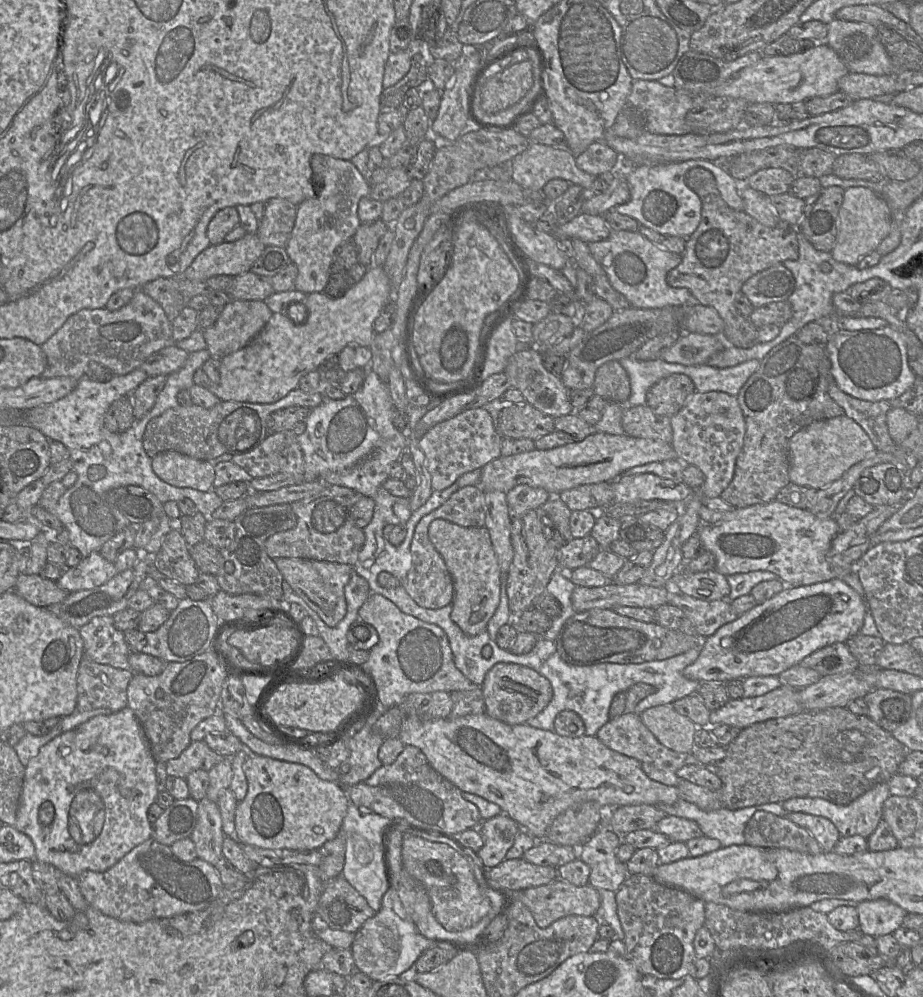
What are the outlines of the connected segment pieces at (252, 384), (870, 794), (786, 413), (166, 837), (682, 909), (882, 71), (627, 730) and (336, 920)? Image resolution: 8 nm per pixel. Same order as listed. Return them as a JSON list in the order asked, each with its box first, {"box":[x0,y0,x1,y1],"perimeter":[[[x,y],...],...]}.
[{"box":[214,266,394,404],"perimeter":[[[371,266],[367,269],[364,277],[354,286],[351,286],[347,292],[339,298],[330,298],[323,292],[309,293],[304,299],[303,305],[306,308],[306,319],[302,323],[294,323],[287,314],[273,313],[264,328],[242,349],[233,352],[220,360],[220,382],[214,384],[214,392],[220,401],[237,401],[249,403],[271,404],[285,397],[290,391],[298,388],[299,380],[307,373],[316,370],[319,365],[330,355],[339,354],[344,347],[349,344],[357,344],[363,347],[369,347],[372,338],[375,335],[373,323],[379,316],[382,308],[390,301],[393,300],[394,290],[390,280],[385,273],[382,266]]]},{"box":[782,782,890,838],"perimeter":[[[888,782],[877,784],[847,805],[838,805],[818,797],[794,797],[782,802],[787,812],[803,812],[829,819],[840,832],[841,837],[860,835],[868,838],[882,819],[883,805],[890,796]]]},{"box":[720,336,845,508],"perimeter":[[[791,336],[775,346],[760,361],[757,370],[748,378],[736,396],[744,415],[746,432],[743,447],[736,459],[733,478],[720,495],[726,503],[734,508],[744,508],[776,499],[778,492],[790,482],[788,461],[790,438],[814,421],[845,414],[844,409],[828,393],[832,380],[831,362],[825,347],[807,345],[796,336]]]},{"box":[151,796,198,846],"perimeter":[[[191,796],[186,799],[175,799],[152,824],[151,837],[167,846],[190,837],[197,823],[197,810],[198,801]]]},{"box":[615,875,711,979],"perimeter":[[[629,875],[615,892],[617,913],[625,933],[626,956],[642,975],[652,975],[661,979],[679,979],[686,975],[694,979],[711,973],[708,958],[696,956],[693,940],[696,932],[704,925],[705,903],[685,890],[662,884],[651,875]]]},{"box":[824,18,898,76],"perimeter":[[[835,18],[828,24],[828,34],[824,42],[838,54],[850,73],[881,76],[898,70],[881,43],[878,28],[874,25]]]},{"box":[596,713,701,786],"perimeter":[[[623,713],[610,719],[598,730],[596,737],[609,749],[636,759],[650,779],[668,786],[678,784],[680,778],[677,776],[677,771],[680,768],[685,765],[701,764],[691,752],[675,752],[661,744],[636,713]]]},{"box":[315,876,375,934],"perimeter":[[[339,876],[325,883],[315,917],[328,928],[355,934],[375,913],[366,899]]]}]

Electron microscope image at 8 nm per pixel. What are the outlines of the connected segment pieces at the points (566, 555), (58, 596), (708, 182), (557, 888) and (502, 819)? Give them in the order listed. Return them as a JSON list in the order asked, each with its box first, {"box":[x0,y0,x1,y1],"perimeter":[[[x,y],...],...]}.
[{"box":[557,534,600,570],"perimeter":[[[589,534],[572,538],[557,551],[558,568],[573,570],[585,567],[600,551],[598,542]]]},{"box":[14,574,69,607],"perimeter":[[[22,574],[16,579],[14,592],[30,604],[48,607],[64,600],[69,592],[58,587],[55,581],[39,574]]]},{"box":[666,168,799,348],"perimeter":[[[704,168],[690,169],[685,175],[685,184],[701,199],[701,220],[697,229],[686,239],[685,251],[678,266],[666,277],[667,283],[674,288],[687,288],[692,300],[704,306],[713,307],[724,322],[723,340],[739,348],[750,348],[757,343],[758,329],[748,318],[741,316],[735,307],[735,298],[743,284],[756,273],[786,260],[797,260],[799,245],[795,227],[772,228],[765,226],[743,210],[735,210],[726,204],[719,192],[714,175]]]},{"box":[509,878,601,928],"perimeter":[[[560,878],[547,885],[509,892],[509,903],[512,904],[515,899],[522,902],[530,910],[540,928],[547,928],[556,920],[570,915],[594,916],[601,904],[599,891],[590,884],[577,887]]]},{"box":[477,813,522,869],"perimeter":[[[501,813],[482,821],[478,830],[483,837],[483,846],[477,852],[479,864],[491,869],[504,861],[522,828],[508,815]]]}]

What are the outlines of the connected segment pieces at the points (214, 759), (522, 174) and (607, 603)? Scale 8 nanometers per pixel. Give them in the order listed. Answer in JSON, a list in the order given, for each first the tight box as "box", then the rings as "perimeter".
[{"box":[166,741,224,778],"perimeter":[[[192,741],[175,759],[167,761],[166,771],[169,776],[184,778],[194,770],[209,771],[224,757],[213,751],[205,741]]]},{"box":[510,143,592,190],"perimeter":[[[531,143],[510,161],[510,178],[523,188],[542,190],[552,179],[564,179],[585,190],[592,190],[592,176],[579,169],[575,155],[540,143]]]},{"box":[571,582,669,613],"perimeter":[[[608,582],[600,587],[576,586],[571,602],[575,613],[591,609],[613,609],[618,606],[656,609],[667,603],[669,588],[647,586],[638,582],[628,585]]]}]

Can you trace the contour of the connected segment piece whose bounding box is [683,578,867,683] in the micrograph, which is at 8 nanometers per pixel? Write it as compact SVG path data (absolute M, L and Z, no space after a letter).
M840 578L785 588L701 641L698 658L683 675L700 683L779 675L813 652L860 633L867 604Z

